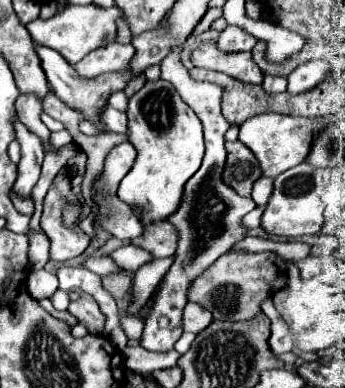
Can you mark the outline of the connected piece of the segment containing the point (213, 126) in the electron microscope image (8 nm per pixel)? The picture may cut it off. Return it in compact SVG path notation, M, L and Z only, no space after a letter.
M177 45L169 51L169 55L161 63L161 77L169 81L183 101L195 111L195 115L203 123L203 137L205 137L205 157L199 167L199 171L185 183L183 187L183 197L179 209L167 217L167 221L177 229L179 243L177 251L173 255L173 263L169 271L165 273L159 291L153 295L153 305L143 319L145 329L143 329L143 339L141 345L149 351L171 351L177 339L181 337L181 315L183 307L187 303L187 291L189 285L199 277L211 263L229 251L237 241L245 239L249 229L243 225L243 217L255 209L255 201L251 197L241 197L235 189L223 183L223 167L227 159L227 151L223 147L225 143L225 131L231 127L225 117L221 115L221 97L223 97L223 87L209 83L209 81L195 81L187 73L185 65L181 63L181 51L183 45Z

